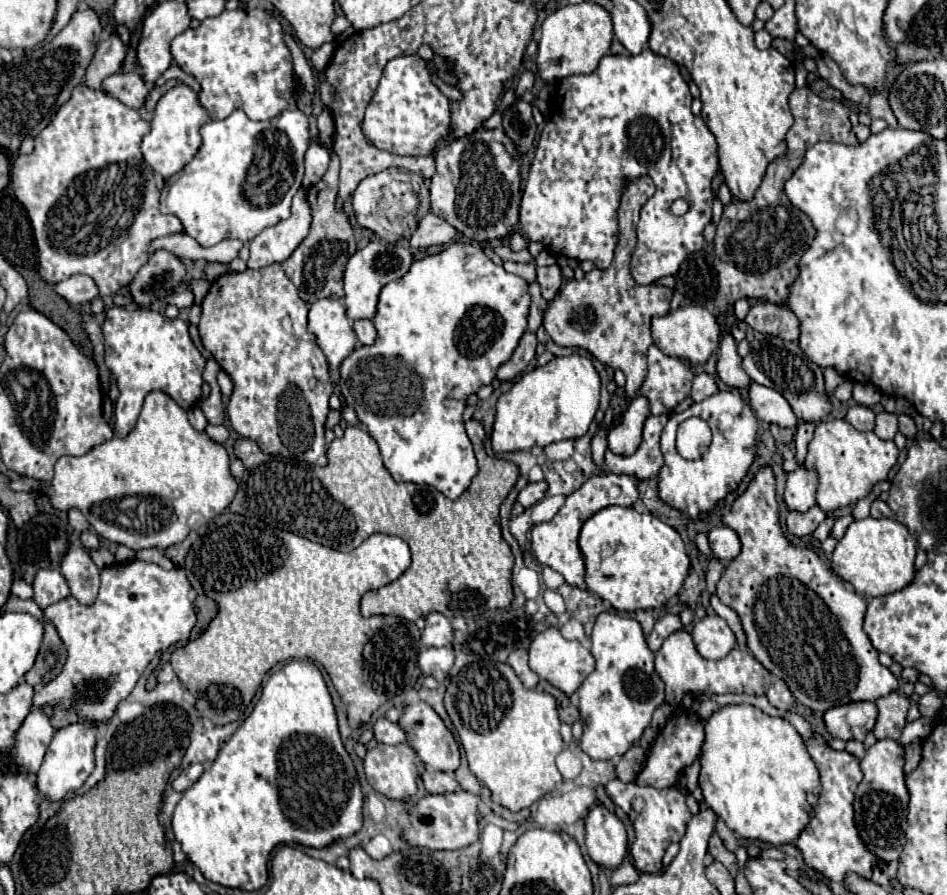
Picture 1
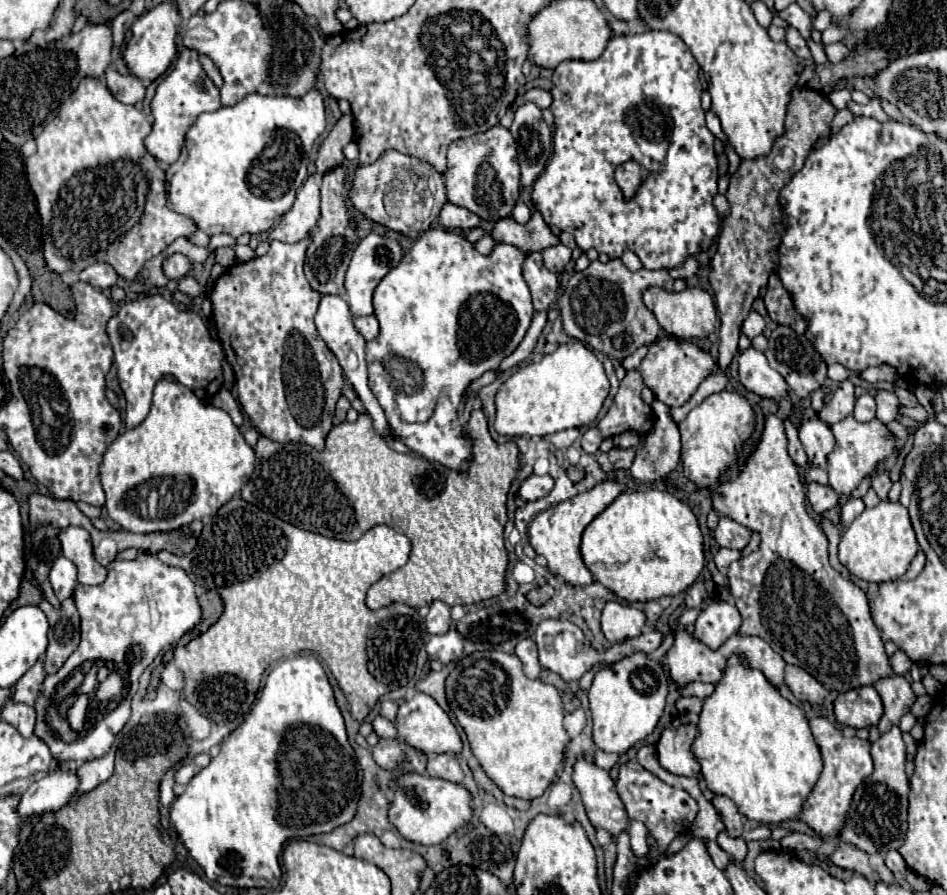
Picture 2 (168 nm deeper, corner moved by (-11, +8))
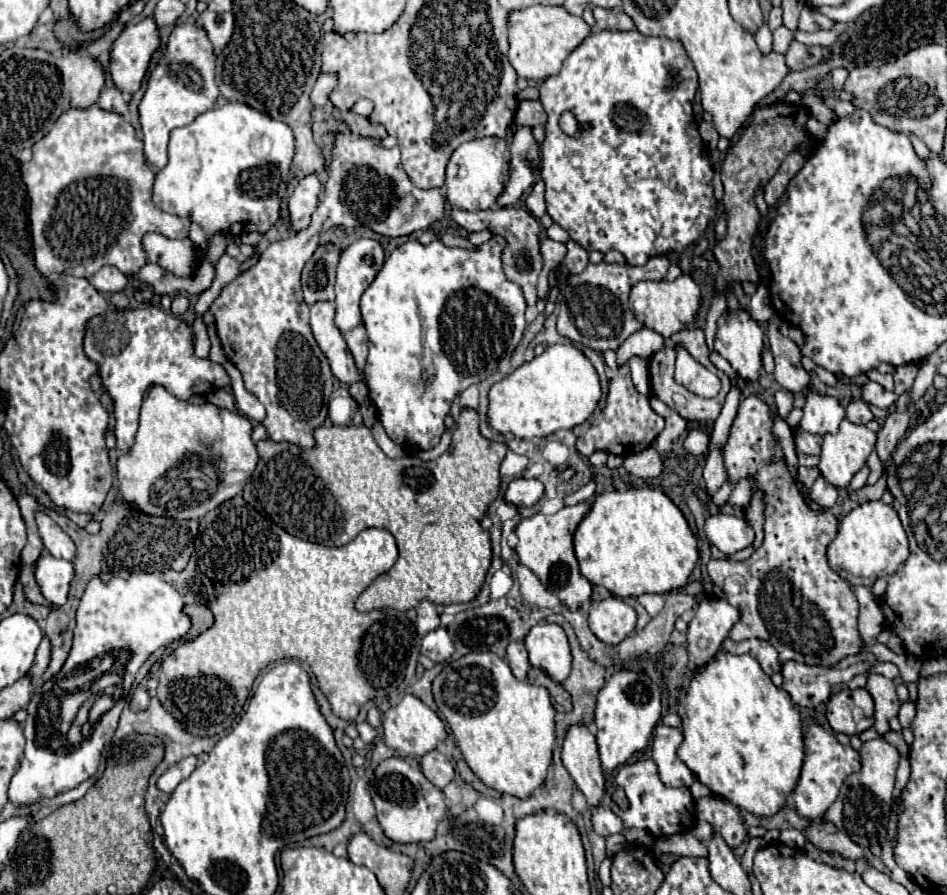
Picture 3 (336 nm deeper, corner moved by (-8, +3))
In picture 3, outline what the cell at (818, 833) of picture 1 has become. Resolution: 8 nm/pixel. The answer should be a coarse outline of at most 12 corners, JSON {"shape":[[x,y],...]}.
{"shape":[[810,725],[794,787],[798,815],[820,819],[848,775],[858,751]]}

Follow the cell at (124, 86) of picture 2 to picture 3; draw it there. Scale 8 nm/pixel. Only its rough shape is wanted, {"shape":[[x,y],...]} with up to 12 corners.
{"shape":[[116,87],[104,89],[96,105],[120,115],[128,113],[128,101]]}

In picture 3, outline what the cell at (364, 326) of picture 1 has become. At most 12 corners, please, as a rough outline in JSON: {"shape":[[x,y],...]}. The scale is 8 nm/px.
{"shape":[[364,325],[344,335],[358,371],[364,373],[368,335]]}

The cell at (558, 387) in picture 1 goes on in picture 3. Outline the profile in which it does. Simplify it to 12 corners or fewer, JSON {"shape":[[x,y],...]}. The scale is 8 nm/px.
{"shape":[[568,345],[494,383],[488,423],[548,437],[584,423],[600,379]]}

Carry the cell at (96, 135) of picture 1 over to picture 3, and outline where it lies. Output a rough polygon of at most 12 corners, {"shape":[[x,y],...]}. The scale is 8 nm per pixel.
{"shape":[[60,115],[22,163],[46,277],[146,265],[188,237],[152,203],[136,129]]}

